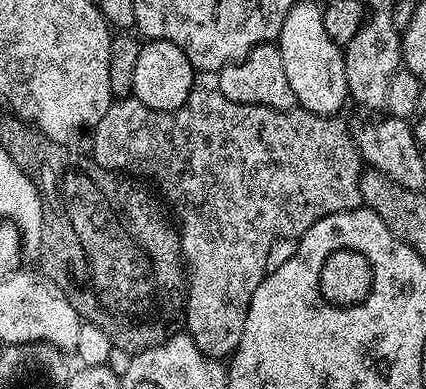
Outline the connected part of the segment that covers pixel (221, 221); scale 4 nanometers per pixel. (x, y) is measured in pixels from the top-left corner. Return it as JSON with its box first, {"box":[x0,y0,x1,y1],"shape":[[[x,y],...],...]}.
{"box":[90,89,365,360],"shape":[[[218,89],[211,91],[192,90],[190,97],[181,105],[172,111],[154,111],[149,109],[141,100],[134,97],[126,99],[115,99],[111,107],[97,121],[95,130],[90,136],[91,143],[90,154],[93,156],[97,165],[101,165],[107,171],[122,173],[124,176],[132,177],[135,174],[151,175],[159,181],[160,187],[167,191],[171,196],[172,203],[179,209],[182,215],[183,228],[179,234],[179,240],[183,246],[183,261],[185,264],[185,278],[187,281],[187,297],[185,300],[185,331],[191,336],[193,342],[198,345],[200,351],[208,359],[226,360],[235,354],[237,345],[241,341],[241,333],[245,329],[245,317],[249,317],[249,305],[253,301],[253,293],[257,285],[261,285],[264,275],[267,274],[267,258],[269,249],[274,245],[279,236],[287,239],[295,239],[304,235],[313,224],[319,219],[329,217],[333,213],[342,211],[351,211],[354,207],[360,206],[363,202],[361,197],[361,185],[359,179],[362,177],[365,164],[359,155],[359,150],[355,144],[355,137],[352,128],[347,128],[347,123],[343,117],[332,117],[329,115],[318,115],[309,113],[302,107],[296,105],[289,111],[278,111],[269,109],[261,105],[245,105],[237,101],[229,101]]]}

